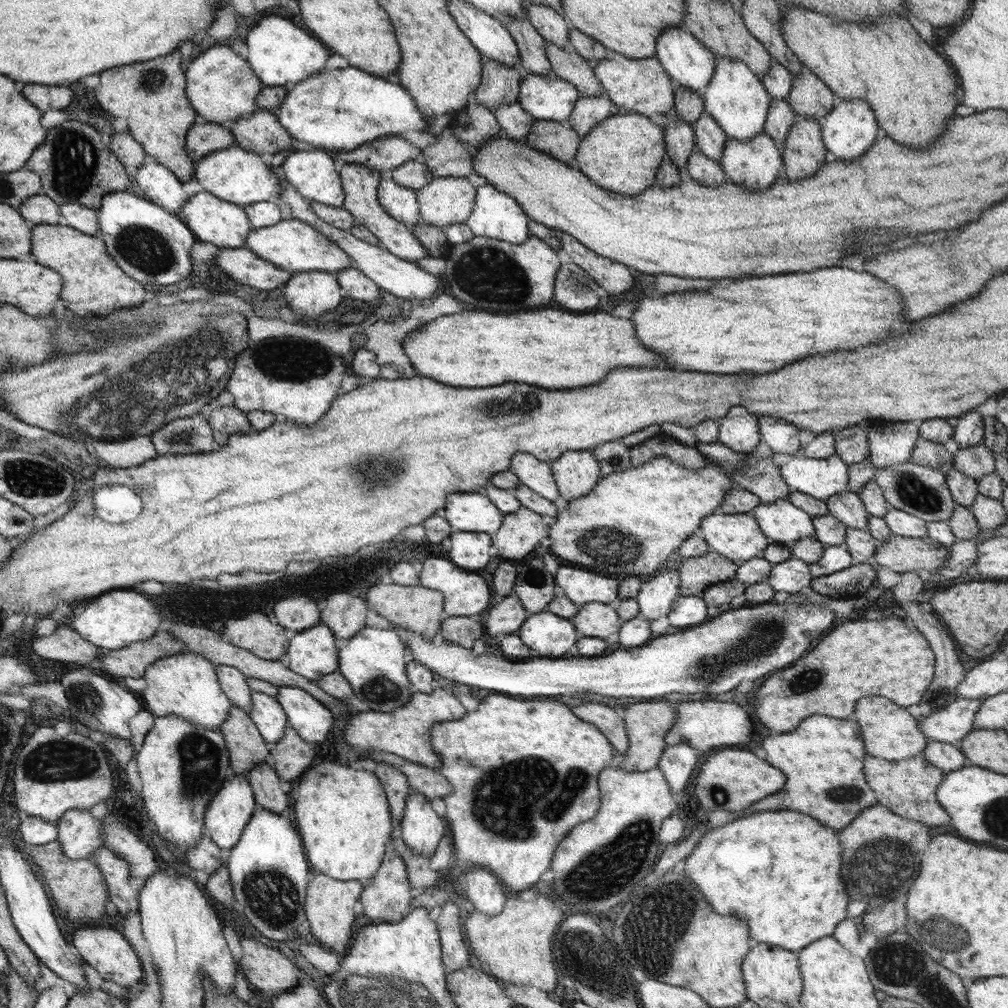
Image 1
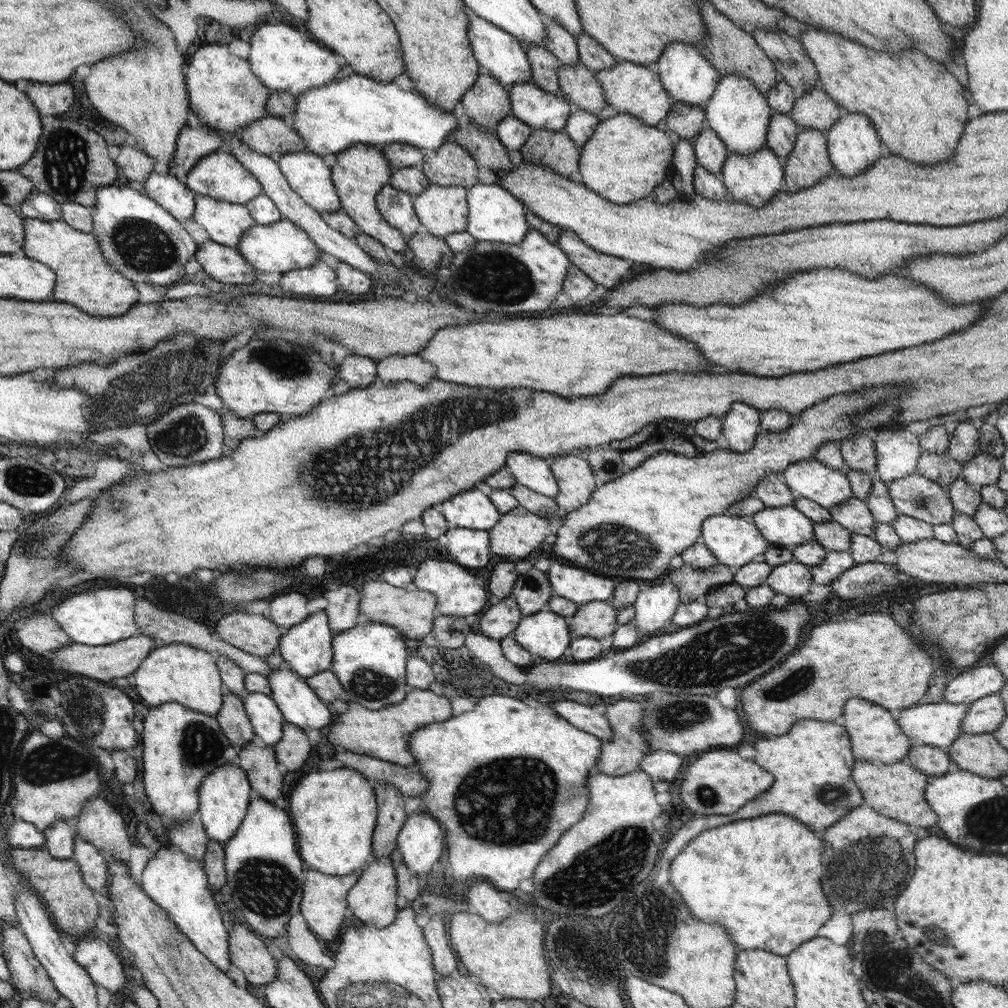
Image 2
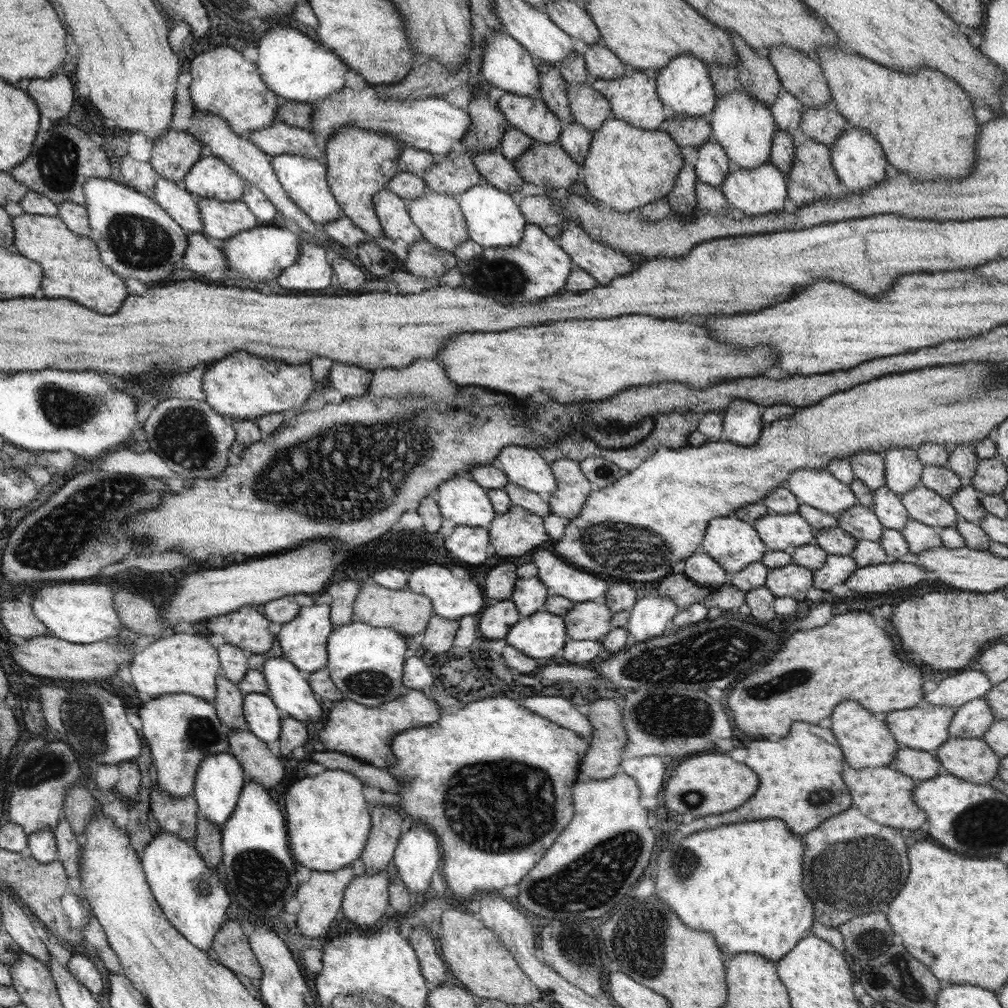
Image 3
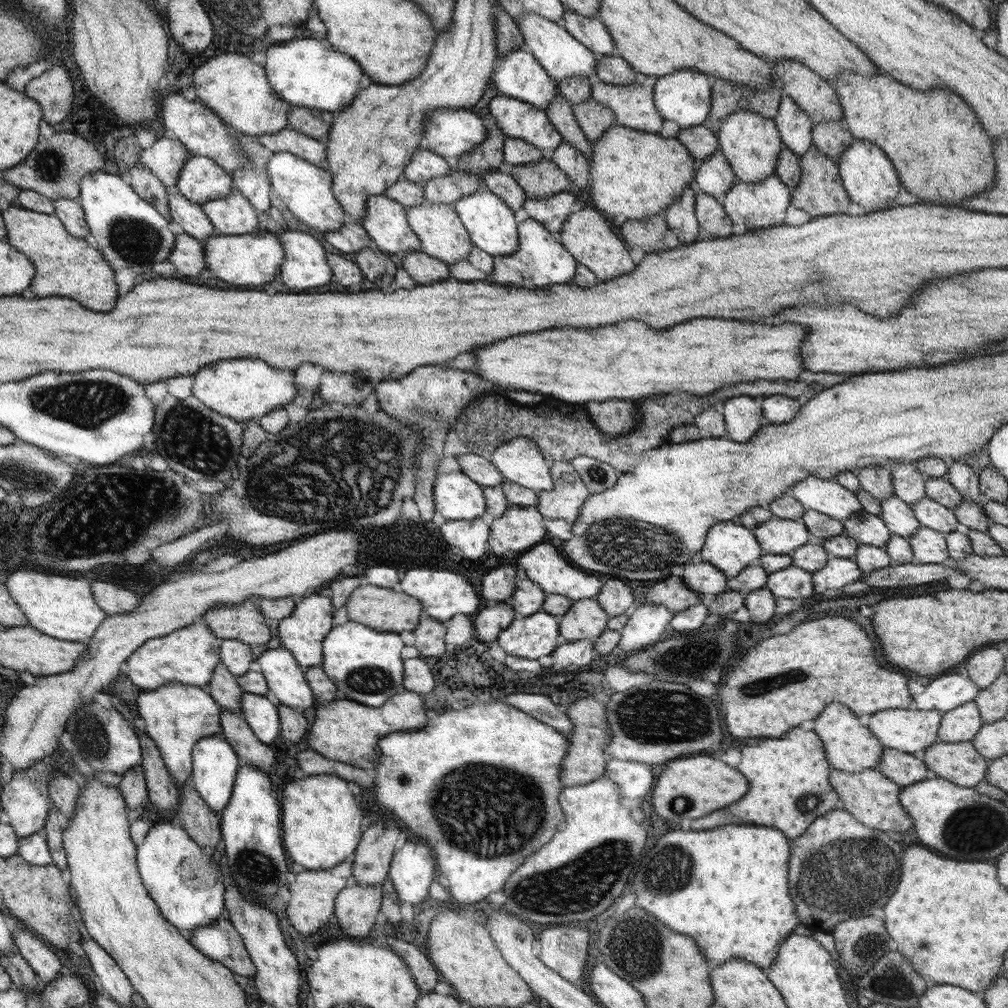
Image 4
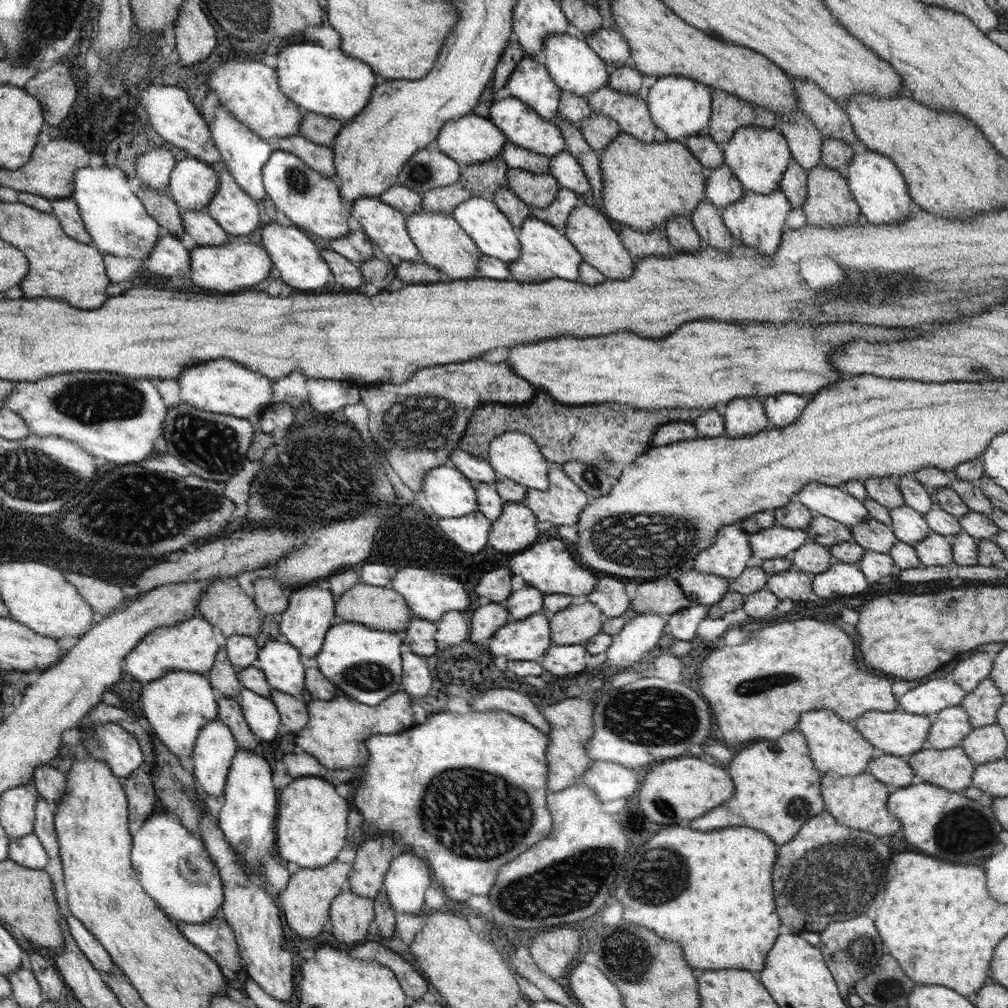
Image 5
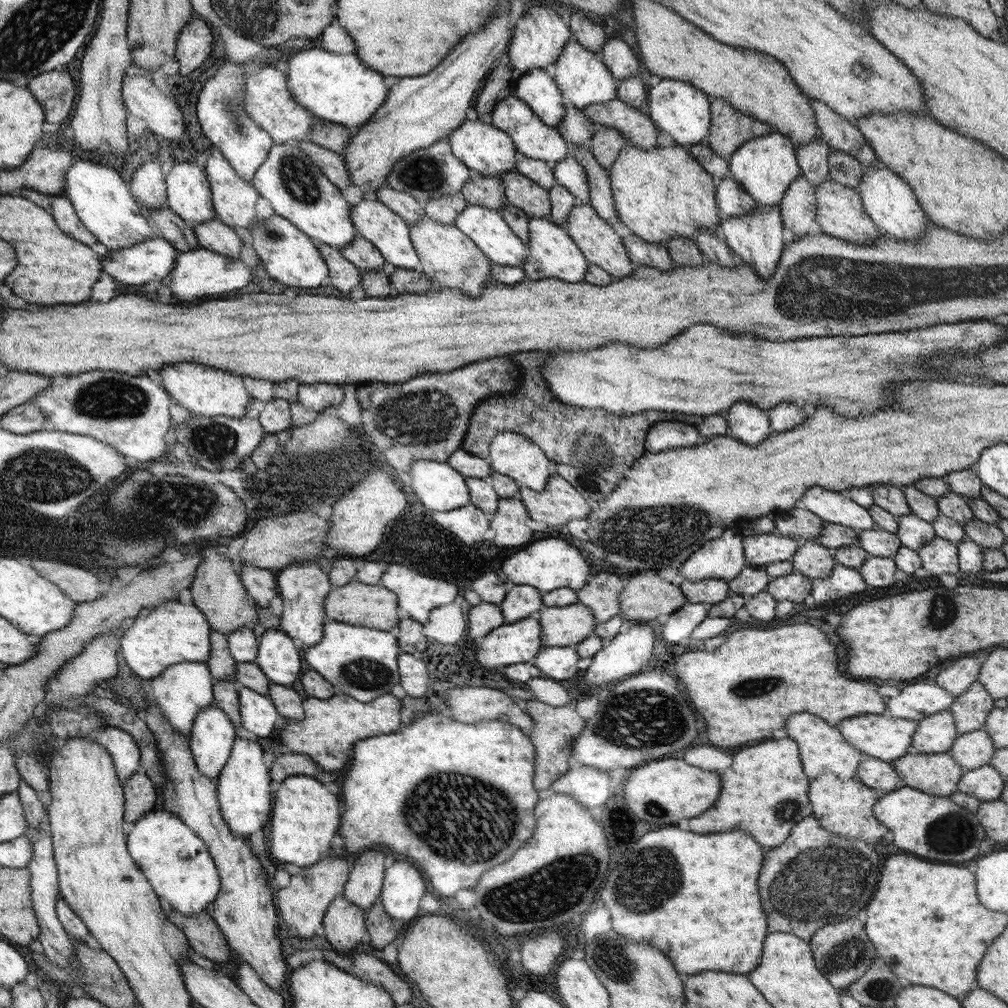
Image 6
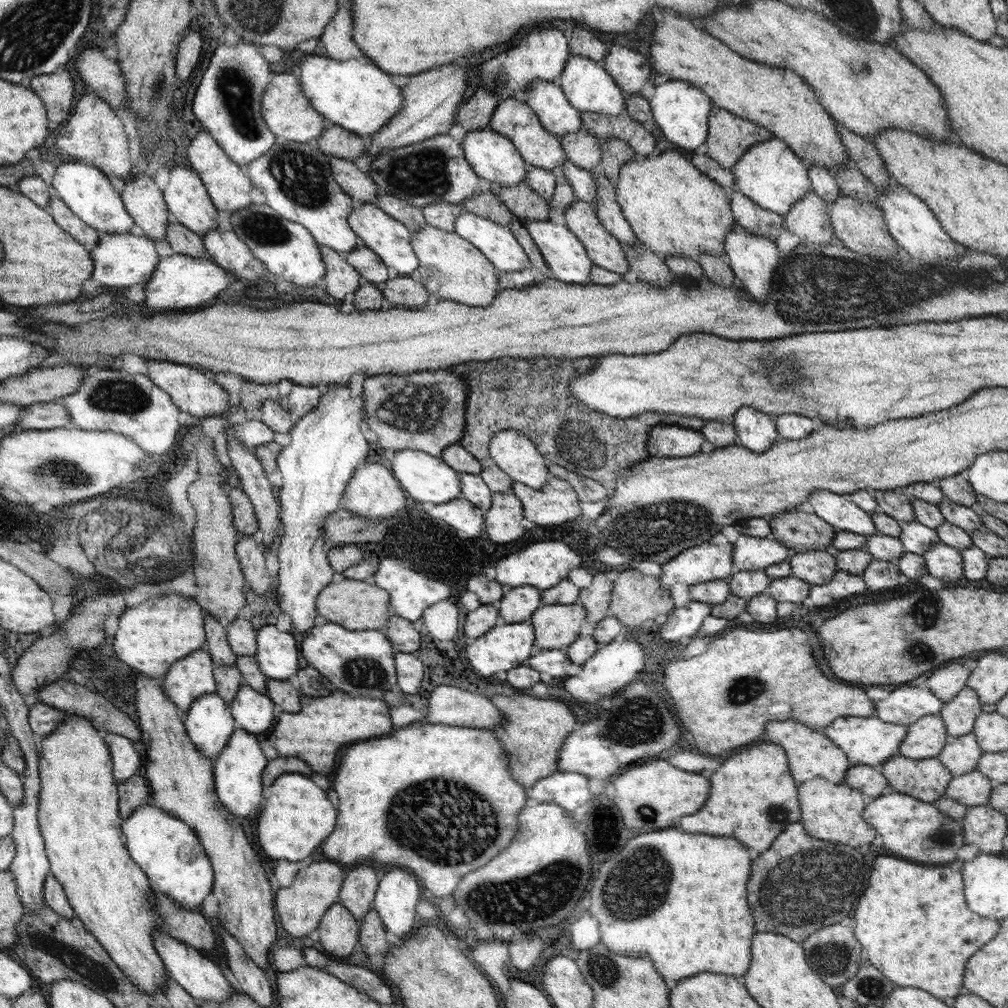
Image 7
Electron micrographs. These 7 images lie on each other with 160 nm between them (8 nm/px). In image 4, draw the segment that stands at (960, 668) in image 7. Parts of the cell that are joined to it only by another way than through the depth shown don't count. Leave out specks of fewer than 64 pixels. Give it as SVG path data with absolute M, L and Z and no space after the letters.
M991 646L978 650L976 654L970 655L967 659L968 662L964 664L965 676L980 691L988 688L1000 674L1004 673L1005 656Z

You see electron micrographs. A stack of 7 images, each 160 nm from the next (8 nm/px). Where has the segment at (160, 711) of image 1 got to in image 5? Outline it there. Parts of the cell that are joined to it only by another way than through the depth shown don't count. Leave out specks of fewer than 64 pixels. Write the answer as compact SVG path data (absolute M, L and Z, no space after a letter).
M199 614L176 626L156 628L148 636L144 636L141 643L126 656L126 672L132 674L136 680L140 680L142 685L162 679L162 676L174 671L196 672L207 677L210 668L216 662L218 652L224 647L222 640L218 644L216 638L218 636L216 636L214 625L209 624Z

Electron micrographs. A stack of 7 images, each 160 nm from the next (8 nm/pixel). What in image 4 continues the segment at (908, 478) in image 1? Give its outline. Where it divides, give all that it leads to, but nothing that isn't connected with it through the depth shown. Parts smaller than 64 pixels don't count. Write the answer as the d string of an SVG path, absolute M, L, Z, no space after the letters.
M926 497L911 506L922 527L943 533L956 531L958 521L954 511L943 504Z

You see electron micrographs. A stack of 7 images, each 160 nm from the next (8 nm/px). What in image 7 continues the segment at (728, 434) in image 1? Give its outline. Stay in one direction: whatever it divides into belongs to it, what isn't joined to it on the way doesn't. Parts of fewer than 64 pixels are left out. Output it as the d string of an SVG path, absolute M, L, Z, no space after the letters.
M742 408L742 412L738 412L730 422L737 431L736 443L758 454L768 451L783 439L777 431L774 417L754 408Z

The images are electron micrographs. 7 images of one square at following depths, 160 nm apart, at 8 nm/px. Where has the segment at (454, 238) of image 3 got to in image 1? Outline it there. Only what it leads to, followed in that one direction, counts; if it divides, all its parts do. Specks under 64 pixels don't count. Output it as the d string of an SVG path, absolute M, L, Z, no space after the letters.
M438 178L417 191L421 220L438 228L469 220L477 202L477 189L467 178Z

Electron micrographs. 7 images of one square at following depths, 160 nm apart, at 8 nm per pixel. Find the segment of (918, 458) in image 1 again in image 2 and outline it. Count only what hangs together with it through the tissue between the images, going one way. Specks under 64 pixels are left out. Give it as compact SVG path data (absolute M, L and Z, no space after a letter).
M923 452L917 462L917 473L929 478L932 482L947 488L961 477L963 465L954 460L948 452L930 454Z

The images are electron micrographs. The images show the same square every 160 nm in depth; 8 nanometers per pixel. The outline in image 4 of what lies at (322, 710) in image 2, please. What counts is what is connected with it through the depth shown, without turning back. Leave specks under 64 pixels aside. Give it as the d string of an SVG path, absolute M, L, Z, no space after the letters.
M274 648L257 656L256 660L275 701L300 712L315 706L314 694L306 682L308 678L304 678L300 664L290 650Z

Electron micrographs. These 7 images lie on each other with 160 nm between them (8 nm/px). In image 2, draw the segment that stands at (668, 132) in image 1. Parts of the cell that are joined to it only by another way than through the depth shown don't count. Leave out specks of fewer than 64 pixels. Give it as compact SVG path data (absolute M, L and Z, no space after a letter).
M680 139L674 149L674 174L670 179L674 188L678 189L678 198L690 199L694 195L694 168L697 168L694 148L690 140Z

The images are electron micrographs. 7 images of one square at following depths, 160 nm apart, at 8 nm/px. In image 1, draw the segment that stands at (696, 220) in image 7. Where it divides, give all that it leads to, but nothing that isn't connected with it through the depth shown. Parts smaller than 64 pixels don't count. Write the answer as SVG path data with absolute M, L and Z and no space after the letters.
M634 112L612 115L581 139L580 148L577 151L576 168L602 189L618 195L634 197L656 184L657 172L664 158L664 140L665 132L662 132L662 128L652 123L647 116Z

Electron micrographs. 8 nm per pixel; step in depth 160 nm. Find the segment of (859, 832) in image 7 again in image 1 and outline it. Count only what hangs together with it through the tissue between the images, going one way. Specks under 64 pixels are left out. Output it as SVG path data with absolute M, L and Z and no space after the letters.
M922 754L899 762L867 755L864 759L863 771L868 786L874 791L875 800L890 812L908 820L924 823L932 829L950 822L947 812L936 798L936 789L945 773L932 766Z

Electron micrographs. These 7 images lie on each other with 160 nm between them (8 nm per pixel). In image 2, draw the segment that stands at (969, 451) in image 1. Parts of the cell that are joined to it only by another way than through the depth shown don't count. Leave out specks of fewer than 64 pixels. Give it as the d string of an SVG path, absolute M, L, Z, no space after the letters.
M980 452L970 462L964 463L961 477L980 488L982 485L996 484L1002 471L1000 458Z

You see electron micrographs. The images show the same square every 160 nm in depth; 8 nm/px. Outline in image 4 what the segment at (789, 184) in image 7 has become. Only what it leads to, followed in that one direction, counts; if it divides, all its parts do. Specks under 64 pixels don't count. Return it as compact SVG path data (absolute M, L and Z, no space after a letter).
M739 110L724 119L716 136L719 150L742 182L756 184L776 174L778 156L781 155L784 142L781 140L780 130L773 119L751 110Z

